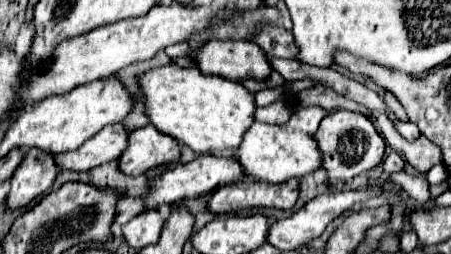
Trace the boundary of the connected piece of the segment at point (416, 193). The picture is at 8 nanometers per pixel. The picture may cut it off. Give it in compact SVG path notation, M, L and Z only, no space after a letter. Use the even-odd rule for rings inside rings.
M401 170L392 173L389 178L393 183L401 185L410 198L421 203L429 199L429 183L425 177L412 176Z

